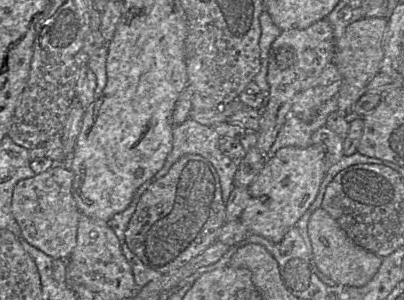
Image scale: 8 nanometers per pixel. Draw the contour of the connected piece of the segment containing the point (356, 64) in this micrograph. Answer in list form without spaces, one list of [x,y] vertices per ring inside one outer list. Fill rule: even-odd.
[[[364,17],[348,25],[344,34],[336,41],[333,63],[342,75],[342,85],[336,95],[336,113],[347,119],[352,115],[353,105],[366,93],[367,84],[380,72],[387,20],[384,17]]]

